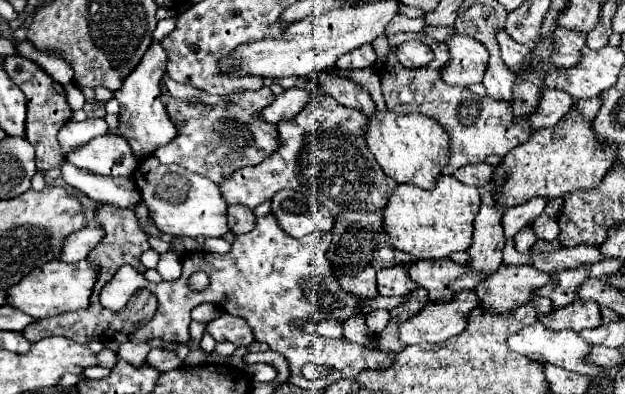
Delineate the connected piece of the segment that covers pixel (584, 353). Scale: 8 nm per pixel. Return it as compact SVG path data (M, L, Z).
M534 322L534 324L526 326L524 330L520 330L518 334L510 336L508 338L508 346L510 346L510 350L514 350L518 354L524 354L530 360L548 362L548 364L554 364L554 366L560 366L560 368L566 368L570 372L584 374L584 376L590 376L590 378L596 378L602 372L600 366L596 366L592 362L586 362L586 358L588 358L588 354L592 350L592 344L584 342L572 330L560 330L560 332L556 332L556 330L548 330L542 322Z

